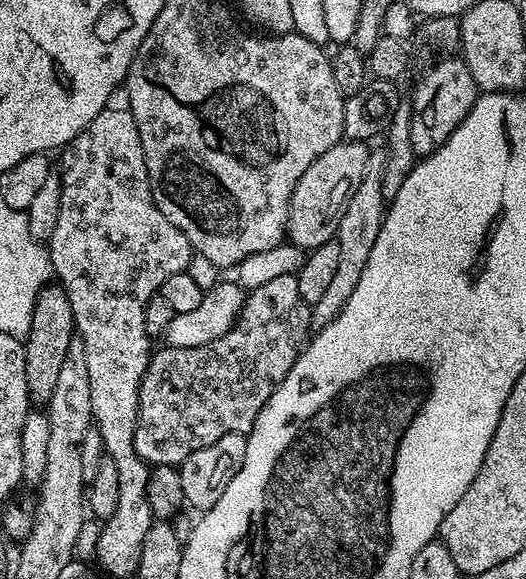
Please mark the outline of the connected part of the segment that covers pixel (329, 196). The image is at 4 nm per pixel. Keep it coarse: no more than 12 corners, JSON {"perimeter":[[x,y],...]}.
{"perimeter":[[339,141],[296,181],[289,242],[313,249],[340,217],[372,161]]}

